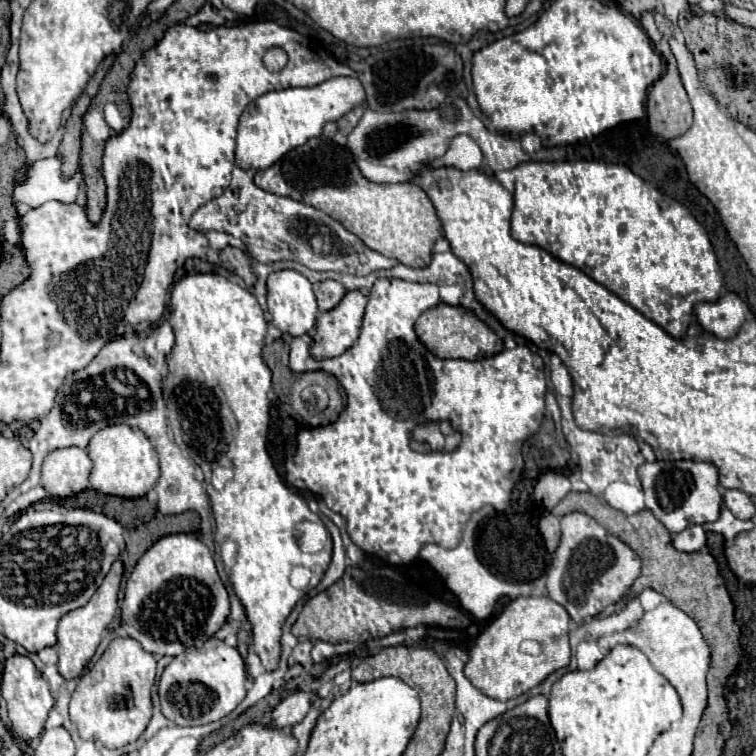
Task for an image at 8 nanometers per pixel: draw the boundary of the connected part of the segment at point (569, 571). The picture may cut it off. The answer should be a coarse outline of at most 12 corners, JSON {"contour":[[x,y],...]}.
{"contour":[[583,512],[561,518],[549,598],[575,622],[615,604],[639,556]]}

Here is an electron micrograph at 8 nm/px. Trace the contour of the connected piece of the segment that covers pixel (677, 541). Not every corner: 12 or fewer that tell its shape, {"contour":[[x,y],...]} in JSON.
{"contour":[[699,524],[673,536],[673,546],[687,554],[705,548],[705,530]]}

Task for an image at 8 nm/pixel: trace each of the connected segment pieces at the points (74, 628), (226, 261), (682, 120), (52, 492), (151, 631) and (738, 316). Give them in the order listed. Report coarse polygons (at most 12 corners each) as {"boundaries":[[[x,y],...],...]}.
{"boundaries":[[[113,564],[89,604],[57,628],[59,674],[79,678],[117,614],[123,576]],[[233,246],[221,250],[221,266],[243,278],[257,282],[249,256]],[[665,38],[657,50],[667,72],[649,90],[651,134],[689,130],[693,110]],[[53,450],[41,468],[49,496],[89,488],[87,450]],[[159,538],[125,586],[145,652],[201,648],[229,596],[209,548]],[[737,294],[697,304],[699,324],[717,338],[733,338],[747,304]]]}

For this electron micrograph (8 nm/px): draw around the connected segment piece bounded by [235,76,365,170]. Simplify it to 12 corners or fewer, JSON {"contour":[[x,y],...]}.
{"contour":[[359,78],[253,100],[235,164],[265,170],[365,100]]}

